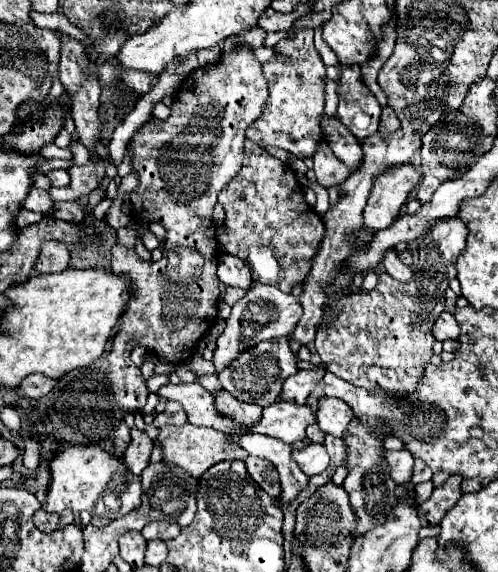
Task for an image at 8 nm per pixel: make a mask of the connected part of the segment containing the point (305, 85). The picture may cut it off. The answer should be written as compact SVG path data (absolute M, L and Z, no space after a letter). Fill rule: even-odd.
M298 33L294 39L284 39L276 45L276 51L290 57L288 63L266 61L262 65L268 79L270 97L262 115L248 127L246 137L256 145L276 145L290 151L298 159L312 157L318 141L322 139L320 115L324 113L324 63L312 41L314 33Z

